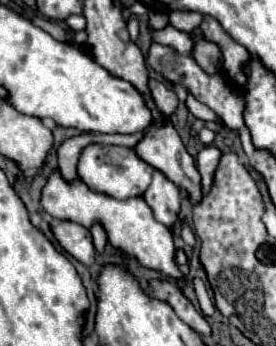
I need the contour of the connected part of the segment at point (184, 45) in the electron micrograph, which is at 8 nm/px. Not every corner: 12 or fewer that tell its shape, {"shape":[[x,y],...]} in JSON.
{"shape":[[171,24],[151,32],[153,42],[191,56],[195,40]]}

